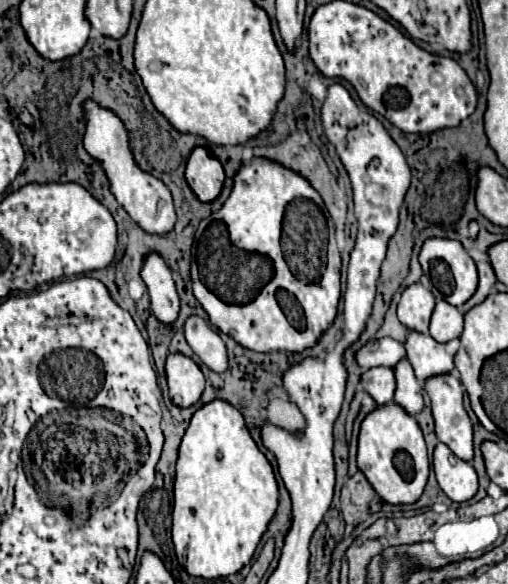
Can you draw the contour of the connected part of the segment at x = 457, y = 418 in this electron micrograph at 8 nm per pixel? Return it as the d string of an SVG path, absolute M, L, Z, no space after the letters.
M445 374L445 376L435 376L427 380L427 394L431 398L431 408L433 408L433 418L435 418L435 432L439 442L447 444L451 448L451 452L465 460L471 462L473 460L473 424L469 414L463 408L463 386L459 384L457 376L453 374Z

